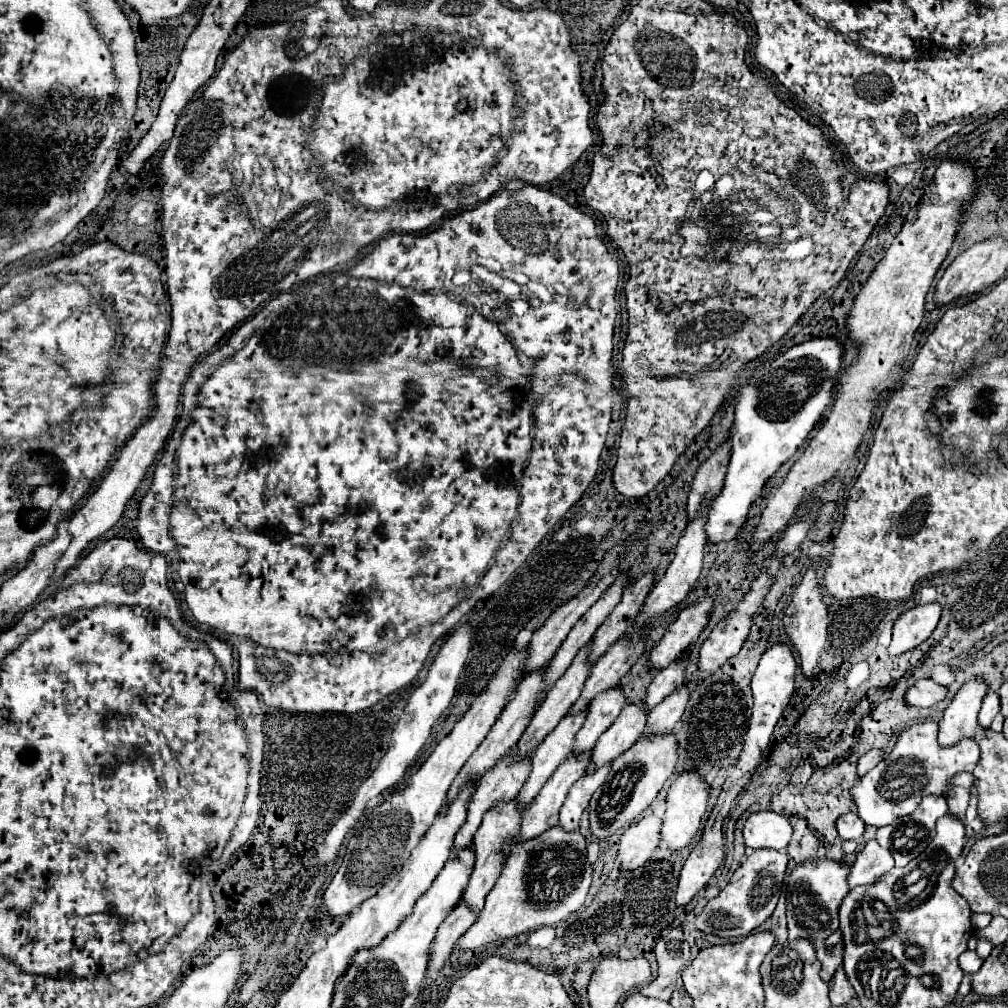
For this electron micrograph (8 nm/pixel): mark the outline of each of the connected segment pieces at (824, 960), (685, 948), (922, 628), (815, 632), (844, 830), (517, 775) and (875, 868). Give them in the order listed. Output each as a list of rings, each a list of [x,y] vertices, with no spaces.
[[[842,930],[830,934],[826,940],[824,940],[824,946],[818,946],[816,948],[816,956],[822,964],[822,970],[820,970],[820,976],[824,982],[830,982],[834,972],[842,966],[842,960],[844,960],[844,944],[842,944]]]
[[[672,930],[656,944],[654,952],[658,960],[658,976],[640,992],[658,1000],[670,1000],[682,970],[690,964],[690,944],[686,942],[682,930]]]
[[[938,602],[926,606],[914,606],[912,610],[900,614],[892,628],[892,642],[888,646],[890,656],[904,654],[920,646],[924,640],[928,640],[934,628],[938,626],[940,614],[942,606]]]
[[[810,568],[804,574],[800,586],[796,588],[796,592],[794,592],[794,596],[786,608],[786,614],[782,618],[782,630],[788,636],[788,640],[794,644],[796,652],[800,654],[800,668],[802,668],[802,674],[806,678],[814,676],[814,668],[816,668],[818,658],[824,650],[826,628],[828,628],[828,610],[826,610],[826,604],[822,602],[822,594],[820,594],[820,588],[816,582],[816,574]]]
[[[844,814],[838,818],[836,828],[838,828],[838,834],[842,840],[860,840],[866,830],[866,824],[862,824],[862,820],[858,820],[858,814]]]
[[[510,752],[502,762],[496,764],[494,770],[490,770],[478,784],[470,804],[468,804],[468,816],[464,826],[454,836],[454,854],[460,848],[466,848],[472,844],[474,832],[478,830],[478,824],[482,822],[484,812],[488,812],[492,806],[510,802],[516,798],[518,790],[526,782],[530,770],[530,758],[522,762],[512,762]]]
[[[876,840],[866,842],[862,852],[858,852],[854,864],[850,866],[848,886],[854,888],[856,884],[874,884],[880,876],[894,868],[894,858],[886,848],[880,848]]]

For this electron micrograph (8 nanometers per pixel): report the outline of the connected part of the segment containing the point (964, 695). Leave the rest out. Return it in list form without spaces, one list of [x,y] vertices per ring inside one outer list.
[[[970,680],[960,688],[938,724],[938,744],[954,746],[958,740],[974,738],[974,732],[978,728],[976,716],[980,712],[984,696],[986,684],[980,680]]]

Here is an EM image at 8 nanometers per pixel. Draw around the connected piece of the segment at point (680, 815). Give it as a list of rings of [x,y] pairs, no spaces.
[[[682,774],[674,780],[666,796],[666,814],[662,822],[662,840],[670,850],[686,848],[696,836],[702,814],[706,812],[708,788],[704,780],[694,774]]]

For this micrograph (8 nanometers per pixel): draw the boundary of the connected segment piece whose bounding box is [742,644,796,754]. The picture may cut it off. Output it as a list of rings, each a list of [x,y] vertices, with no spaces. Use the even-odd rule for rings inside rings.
[[[774,644],[772,648],[768,648],[764,652],[764,656],[760,658],[760,664],[754,672],[754,678],[752,678],[754,708],[752,708],[752,718],[750,718],[750,726],[748,726],[748,734],[746,734],[742,752],[762,754],[762,750],[766,750],[766,746],[770,742],[770,736],[774,732],[774,726],[776,726],[778,718],[782,716],[784,708],[788,706],[788,702],[792,698],[794,676],[796,676],[796,660],[794,660],[788,646]]]

